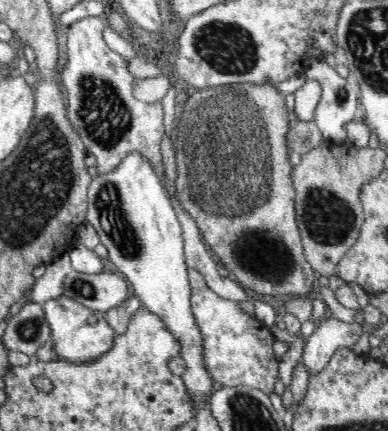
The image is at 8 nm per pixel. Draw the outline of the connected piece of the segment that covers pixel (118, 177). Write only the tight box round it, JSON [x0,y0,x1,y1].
[86,152,214,394]

